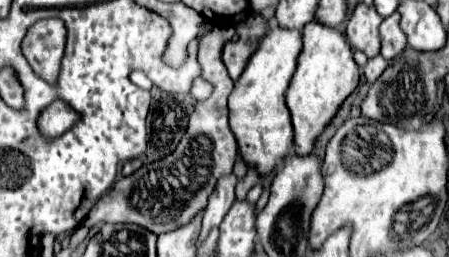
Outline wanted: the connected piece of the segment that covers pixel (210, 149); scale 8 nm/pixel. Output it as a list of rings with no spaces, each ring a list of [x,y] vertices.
[[[215,27],[203,37],[199,47],[199,63],[203,69],[203,77],[215,85],[215,91],[207,101],[195,105],[195,111],[189,119],[189,129],[185,131],[175,153],[171,153],[163,161],[143,165],[133,175],[117,181],[109,193],[97,199],[97,203],[85,219],[85,225],[135,223],[153,231],[155,235],[161,235],[173,231],[173,227],[189,223],[195,211],[201,211],[207,205],[207,197],[215,189],[217,179],[221,175],[231,173],[235,163],[237,143],[227,121],[227,97],[233,91],[233,81],[227,75],[227,69],[221,59],[225,43],[231,41],[235,33],[235,27]]]

